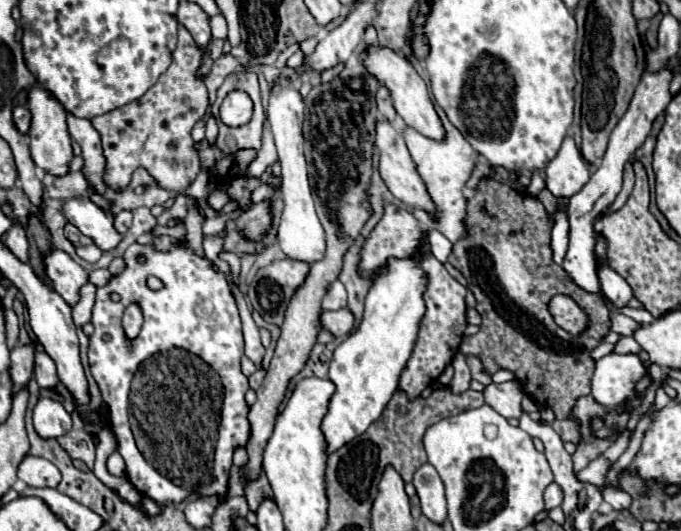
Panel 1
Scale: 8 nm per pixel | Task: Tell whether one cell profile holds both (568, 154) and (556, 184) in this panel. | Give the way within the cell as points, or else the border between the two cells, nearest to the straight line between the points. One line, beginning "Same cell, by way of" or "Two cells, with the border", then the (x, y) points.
Same cell, by way of (565, 169)

